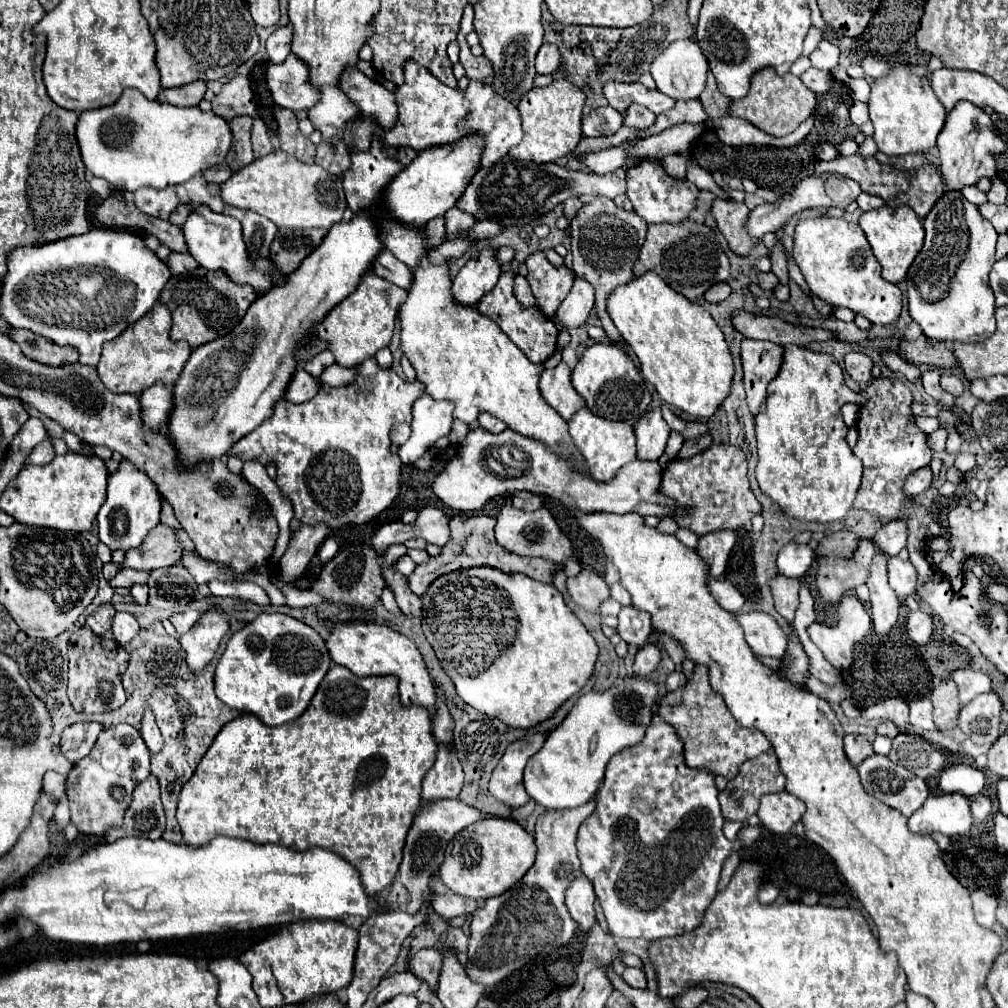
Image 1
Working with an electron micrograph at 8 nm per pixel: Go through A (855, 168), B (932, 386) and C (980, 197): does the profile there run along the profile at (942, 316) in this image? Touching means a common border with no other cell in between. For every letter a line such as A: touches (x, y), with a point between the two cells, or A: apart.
A: touches (933, 207)
B: apart
C: touches (967, 199)

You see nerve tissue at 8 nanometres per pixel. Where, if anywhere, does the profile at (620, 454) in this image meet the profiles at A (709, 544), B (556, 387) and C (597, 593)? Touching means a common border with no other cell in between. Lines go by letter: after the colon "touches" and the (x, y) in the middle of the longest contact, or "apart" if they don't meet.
A: apart
B: touches (575, 411)
C: apart

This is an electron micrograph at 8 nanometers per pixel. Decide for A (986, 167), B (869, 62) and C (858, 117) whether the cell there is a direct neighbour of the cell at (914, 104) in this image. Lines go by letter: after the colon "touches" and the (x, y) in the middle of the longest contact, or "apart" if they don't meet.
A: touches (940, 131)
B: touches (884, 74)
C: touches (868, 110)

